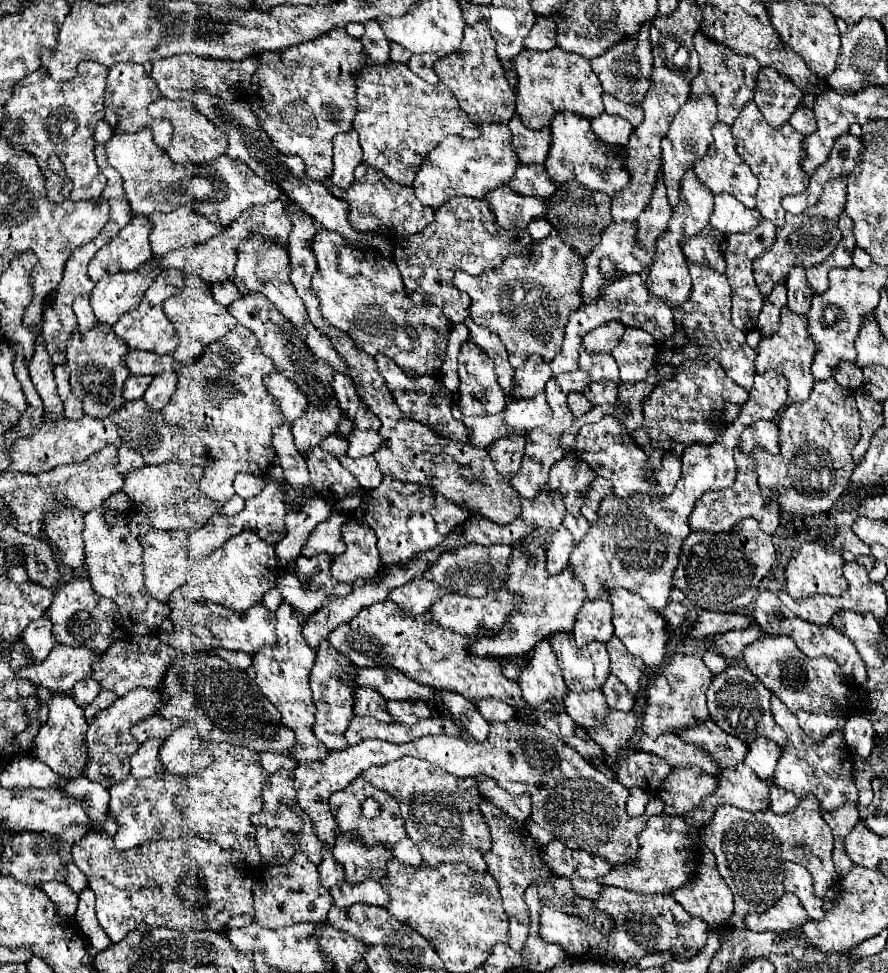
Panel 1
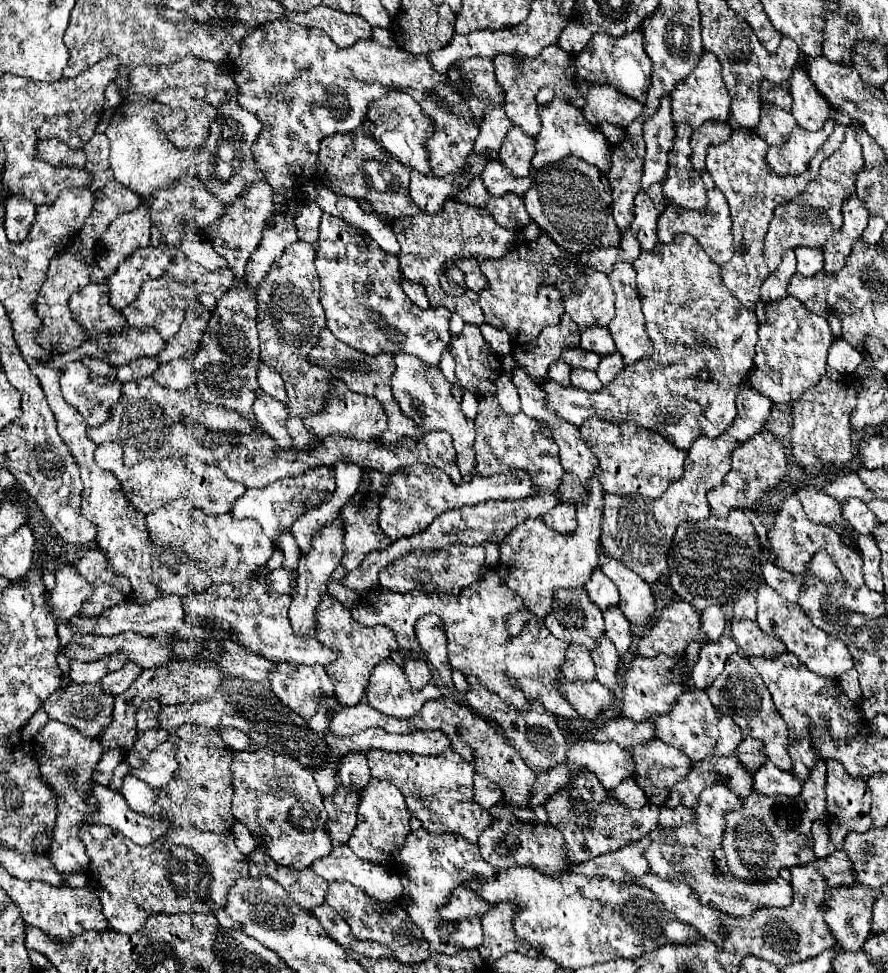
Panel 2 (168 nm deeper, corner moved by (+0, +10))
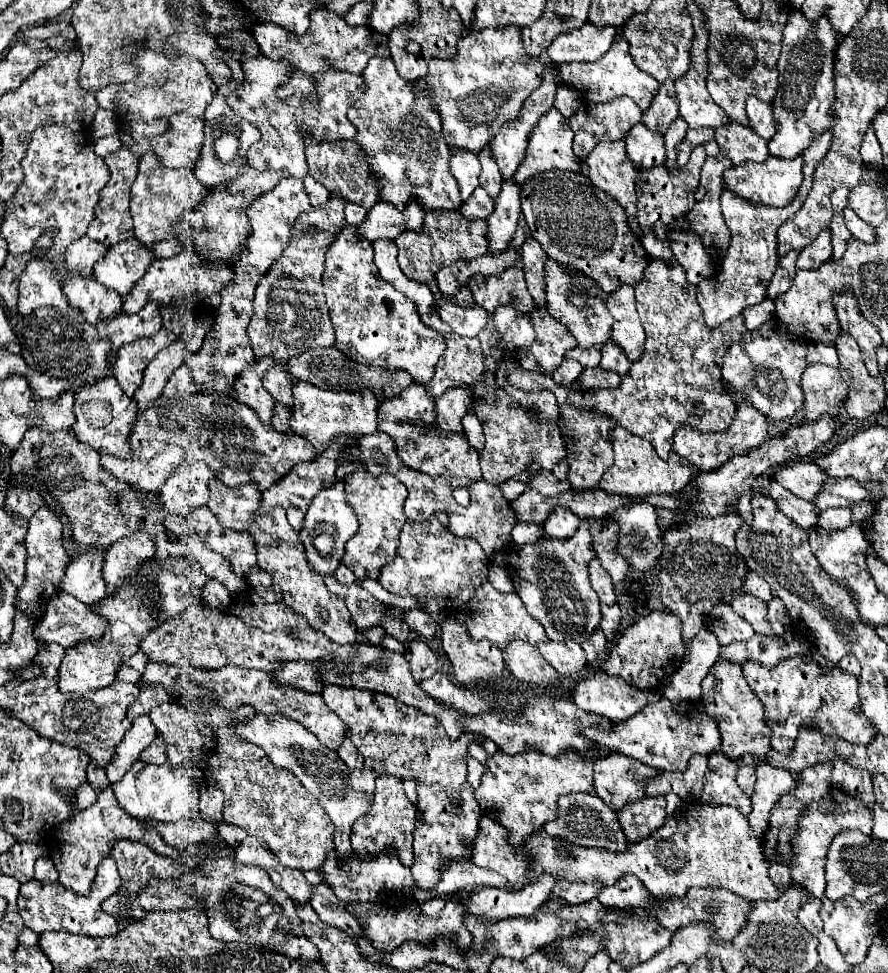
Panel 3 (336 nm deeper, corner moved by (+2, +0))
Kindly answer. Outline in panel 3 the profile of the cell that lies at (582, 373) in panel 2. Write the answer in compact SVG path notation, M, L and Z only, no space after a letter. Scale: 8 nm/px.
M594 367L594 369L584 369L584 373L578 381L588 389L604 389L604 387L614 389L616 385L620 385L620 375L600 369L600 367Z

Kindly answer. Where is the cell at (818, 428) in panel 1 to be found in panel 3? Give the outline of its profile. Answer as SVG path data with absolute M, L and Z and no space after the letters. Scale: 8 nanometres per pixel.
M826 365L806 367L802 375L802 387L806 395L804 417L808 421L820 419L826 411L830 415L840 415L848 385L842 381L838 369Z

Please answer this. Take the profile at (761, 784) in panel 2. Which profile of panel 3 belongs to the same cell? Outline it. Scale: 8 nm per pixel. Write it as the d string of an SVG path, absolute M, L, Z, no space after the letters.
M740 767L740 769L738 769L738 775L736 775L736 783L740 785L740 789L742 789L746 795L752 795L754 783L756 783L754 769L752 769L752 767Z

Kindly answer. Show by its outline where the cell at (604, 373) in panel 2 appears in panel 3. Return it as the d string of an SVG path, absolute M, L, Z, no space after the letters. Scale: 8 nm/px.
M614 339L606 341L606 345L602 347L600 367L610 369L610 371L614 371L618 375L626 375L630 365L632 365L632 361L626 357L626 353L622 353L622 349L618 349L618 345L614 345Z

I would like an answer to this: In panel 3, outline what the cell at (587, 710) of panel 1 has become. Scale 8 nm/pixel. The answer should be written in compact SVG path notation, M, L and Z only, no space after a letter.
M574 641L538 643L538 651L542 653L544 661L564 677L580 675L586 669L586 655L582 647Z

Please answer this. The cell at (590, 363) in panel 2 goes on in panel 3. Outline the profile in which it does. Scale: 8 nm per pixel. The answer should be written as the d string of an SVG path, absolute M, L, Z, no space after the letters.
M576 347L576 349L570 349L570 351L566 353L566 357L580 361L584 367L598 367L598 361L602 359L600 349L596 349L596 347L590 347L590 349Z

